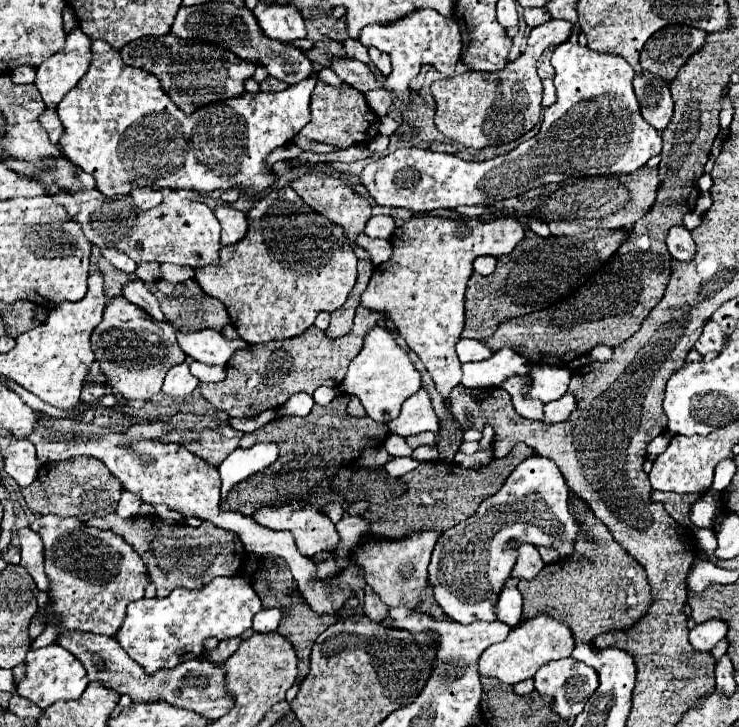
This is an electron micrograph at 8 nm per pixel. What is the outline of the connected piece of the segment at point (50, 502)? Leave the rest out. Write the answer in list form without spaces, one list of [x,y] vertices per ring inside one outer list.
[[[79,456],[65,462],[47,462],[39,470],[39,476],[27,488],[21,488],[21,494],[33,514],[57,514],[57,516],[75,516],[81,522],[87,522],[95,516],[105,516],[115,512],[121,498],[121,482],[109,474],[107,466],[101,460]]]

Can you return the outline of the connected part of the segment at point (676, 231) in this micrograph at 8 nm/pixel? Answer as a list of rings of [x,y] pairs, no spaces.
[[[673,226],[673,230],[667,236],[667,248],[673,260],[689,262],[695,256],[695,242],[691,238],[691,232],[683,226]]]

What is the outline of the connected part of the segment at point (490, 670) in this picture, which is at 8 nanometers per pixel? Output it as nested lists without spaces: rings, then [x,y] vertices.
[[[539,614],[539,616],[533,616],[531,620],[517,624],[515,628],[511,628],[507,640],[489,646],[479,658],[479,674],[503,678],[507,684],[517,684],[521,680],[533,678],[535,672],[543,664],[547,664],[551,660],[569,658],[573,648],[575,648],[575,638],[573,638],[573,632],[569,630],[569,626],[565,626],[563,622],[559,622],[547,614]]]

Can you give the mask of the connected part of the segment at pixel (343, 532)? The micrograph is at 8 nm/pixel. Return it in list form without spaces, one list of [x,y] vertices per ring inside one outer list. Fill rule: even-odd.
[[[345,514],[337,522],[337,532],[341,536],[341,544],[339,544],[339,552],[335,552],[335,554],[337,556],[349,556],[351,546],[355,546],[359,542],[359,538],[369,532],[369,524],[361,516]]]

